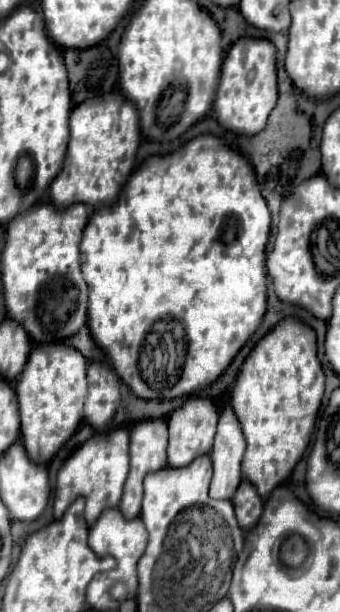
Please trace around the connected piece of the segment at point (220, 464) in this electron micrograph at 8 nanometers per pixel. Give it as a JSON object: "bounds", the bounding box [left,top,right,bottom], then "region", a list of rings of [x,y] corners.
{"bounds":[210,405,246,499],"region":[[[226,405],[220,413],[218,433],[214,439],[214,449],[210,451],[214,477],[210,483],[212,499],[232,499],[238,483],[242,481],[242,455],[246,451],[246,439],[242,437],[242,429],[238,425],[238,417],[230,405]]]}

